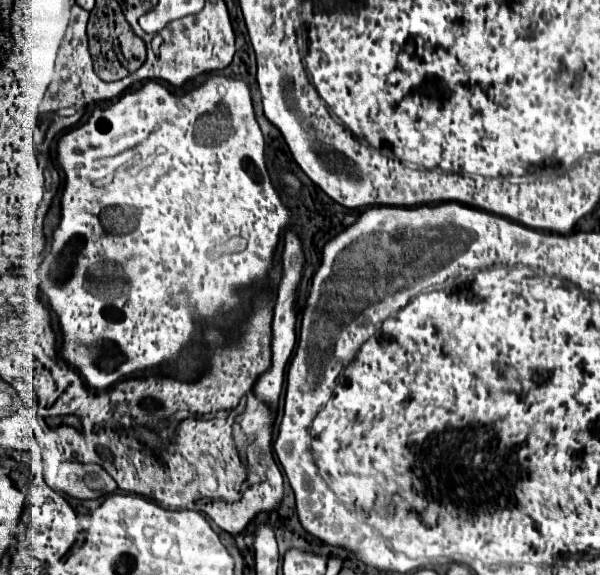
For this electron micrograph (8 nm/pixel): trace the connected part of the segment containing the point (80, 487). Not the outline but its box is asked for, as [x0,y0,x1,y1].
[56,460,118,500]

